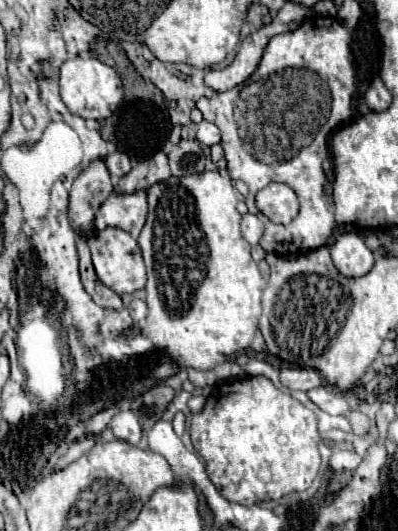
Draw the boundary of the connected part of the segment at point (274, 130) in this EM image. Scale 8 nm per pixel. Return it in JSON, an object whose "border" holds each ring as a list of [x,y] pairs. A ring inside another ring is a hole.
{"border":[[[311,17],[311,19],[303,21],[295,31],[289,31],[289,33],[271,37],[271,41],[269,41],[269,45],[265,47],[265,53],[263,53],[263,57],[261,57],[261,61],[259,61],[255,73],[253,73],[245,83],[241,83],[241,85],[237,85],[237,87],[233,87],[233,89],[229,89],[229,91],[223,91],[223,93],[215,93],[213,97],[201,97],[201,99],[195,103],[195,107],[203,113],[203,119],[205,119],[205,121],[213,121],[213,123],[221,129],[221,147],[223,147],[223,151],[225,151],[227,171],[229,171],[231,179],[241,179],[241,181],[245,181],[247,187],[249,187],[249,195],[247,195],[245,203],[247,203],[247,207],[249,207],[249,213],[257,215],[257,217],[265,223],[265,233],[263,233],[261,243],[259,243],[265,251],[271,251],[271,253],[277,253],[277,255],[287,255],[287,253],[317,249],[317,247],[323,247],[323,245],[327,243],[329,235],[333,233],[335,219],[333,219],[333,213],[331,213],[331,211],[327,209],[327,205],[325,205],[325,191],[323,191],[325,173],[323,173],[321,163],[323,163],[323,159],[329,155],[329,139],[331,139],[331,135],[339,129],[337,125],[341,125],[352,117],[352,98],[356,91],[356,84],[350,49],[351,38],[350,30],[347,29],[345,25],[341,25],[337,19],[333,19],[333,17]],[[273,181],[285,183],[285,185],[293,187],[295,193],[297,193],[297,197],[299,197],[299,215],[297,215],[289,225],[279,225],[279,223],[269,221],[269,219],[255,207],[255,199],[253,199],[253,197],[257,195],[257,191],[259,191],[261,187],[265,187],[267,183],[273,183]]]}

